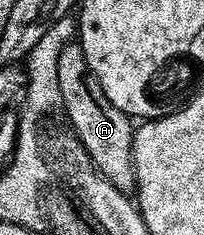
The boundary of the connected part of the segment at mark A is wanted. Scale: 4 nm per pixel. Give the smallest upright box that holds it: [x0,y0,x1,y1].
[57,41,135,195]

